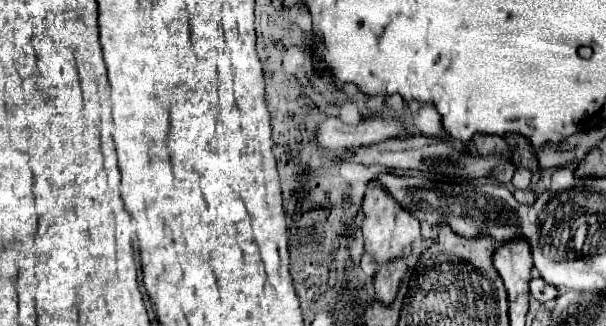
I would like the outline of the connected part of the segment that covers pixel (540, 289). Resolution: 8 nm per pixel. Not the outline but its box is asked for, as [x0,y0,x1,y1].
[530,278,558,304]

